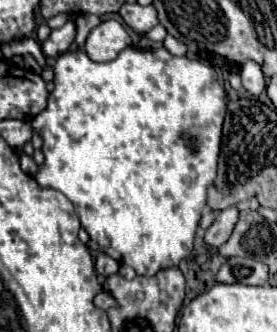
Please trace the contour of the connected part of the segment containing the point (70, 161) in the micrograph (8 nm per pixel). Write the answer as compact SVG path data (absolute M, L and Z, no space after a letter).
M129 46L115 60L97 64L83 50L63 52L55 64L55 90L49 96L49 104L39 116L31 120L35 132L43 138L43 154L45 154L45 162L39 168L35 180L41 188L55 188L63 192L71 200L71 204L75 204L75 212L81 220L81 226L87 230L89 238L95 240L101 246L101 250L113 260L117 260L119 264L131 266L141 276L153 276L159 270L177 268L179 262L193 250L193 240L199 228L201 210L205 208L207 202L207 188L213 184L217 174L217 160L219 160L226 112L227 100L223 82L219 80L214 67L207 60L190 59L187 56L179 58L165 48L135 50Z

